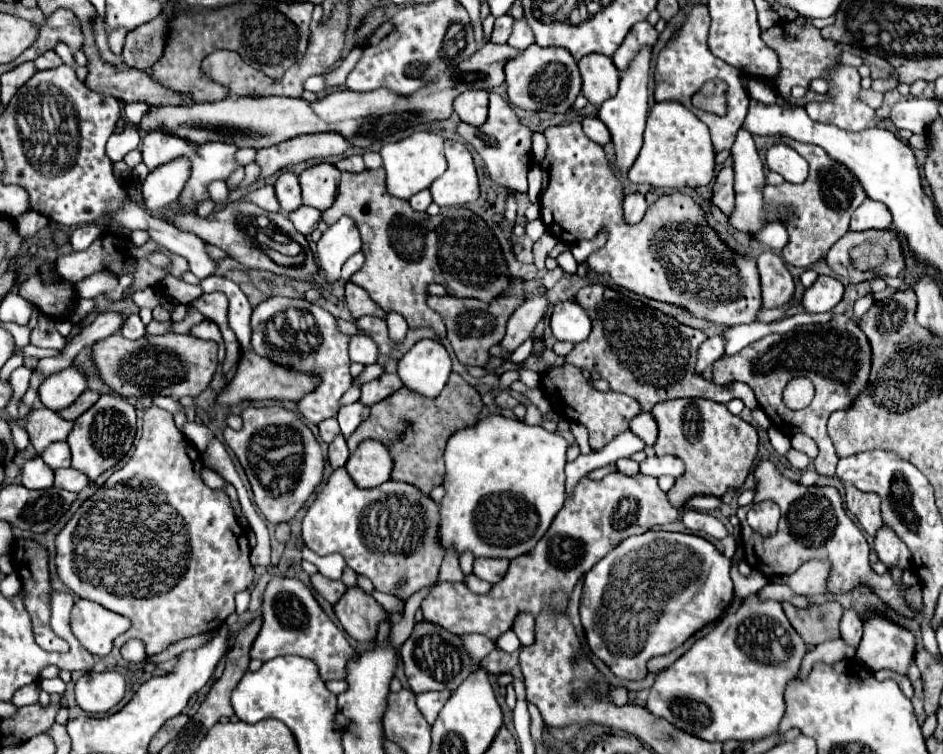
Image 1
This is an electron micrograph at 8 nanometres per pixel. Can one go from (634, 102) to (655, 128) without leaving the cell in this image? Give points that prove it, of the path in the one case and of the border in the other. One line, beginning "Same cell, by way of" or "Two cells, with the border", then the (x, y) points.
Two cells, with the border (628, 173), (640, 154), (647, 123), (647, 114), (651, 105)

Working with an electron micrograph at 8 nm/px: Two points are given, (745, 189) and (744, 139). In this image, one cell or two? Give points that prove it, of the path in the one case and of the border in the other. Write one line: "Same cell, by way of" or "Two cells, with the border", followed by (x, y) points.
Same cell, by way of (742, 164)

